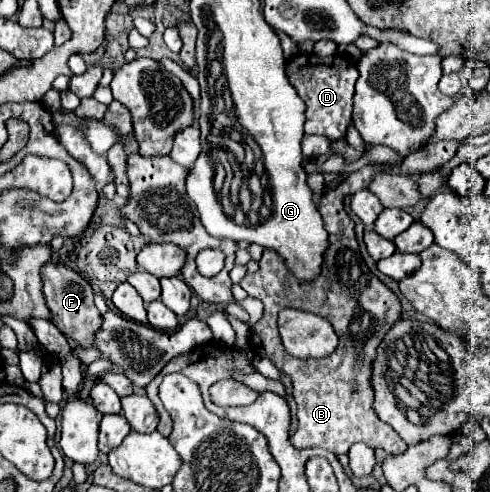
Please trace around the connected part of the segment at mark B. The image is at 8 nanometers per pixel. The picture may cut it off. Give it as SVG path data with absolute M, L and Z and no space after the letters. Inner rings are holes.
M363 170L349 174L337 188L329 190L317 200L331 244L325 254L321 278L317 278L317 282L299 284L285 272L285 266L281 266L281 260L277 254L273 254L273 250L263 250L259 270L255 274L247 274L239 284L249 296L259 298L265 304L263 318L249 326L249 348L255 356L267 356L293 382L299 426L291 436L291 444L295 448L325 448L333 454L347 454L351 444L363 442L373 450L381 448L385 454L399 456L407 450L407 444L397 438L397 432L389 424L381 422L373 410L375 390L371 384L371 374L377 358L377 346L391 330L393 322L401 318L401 302L391 288L387 288L367 268L359 254L353 220L343 208L343 198L359 188L363 188ZM357 178L361 178L359 184ZM283 308L305 310L329 320L339 338L335 352L321 360L297 360L289 356L277 334L277 314Z

